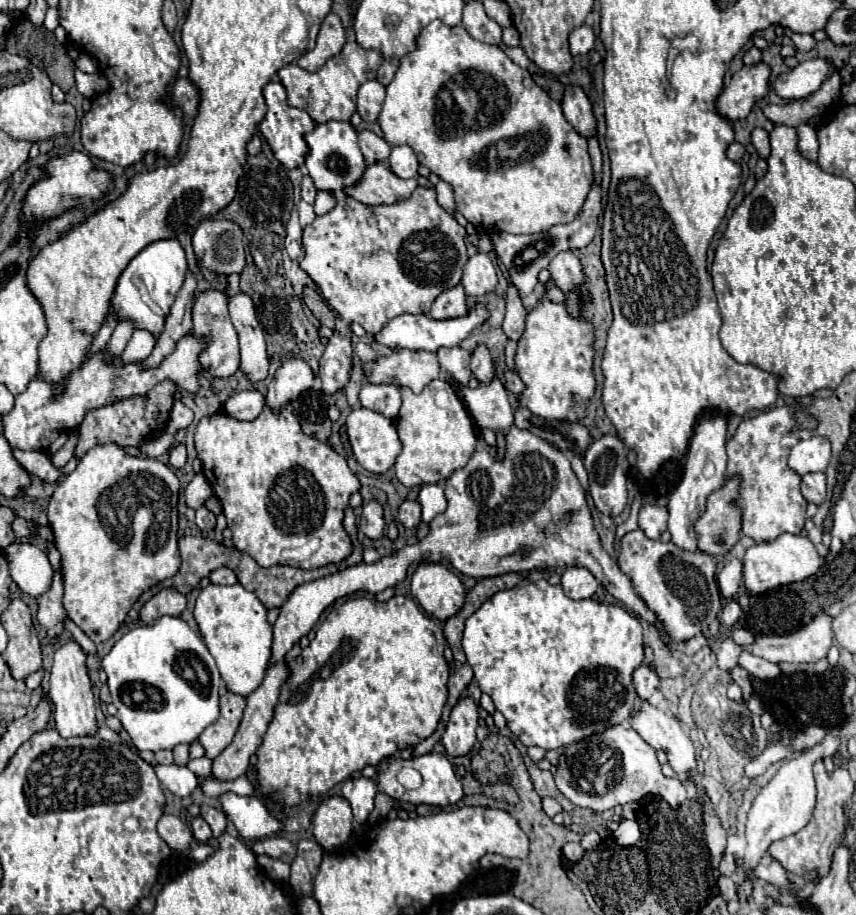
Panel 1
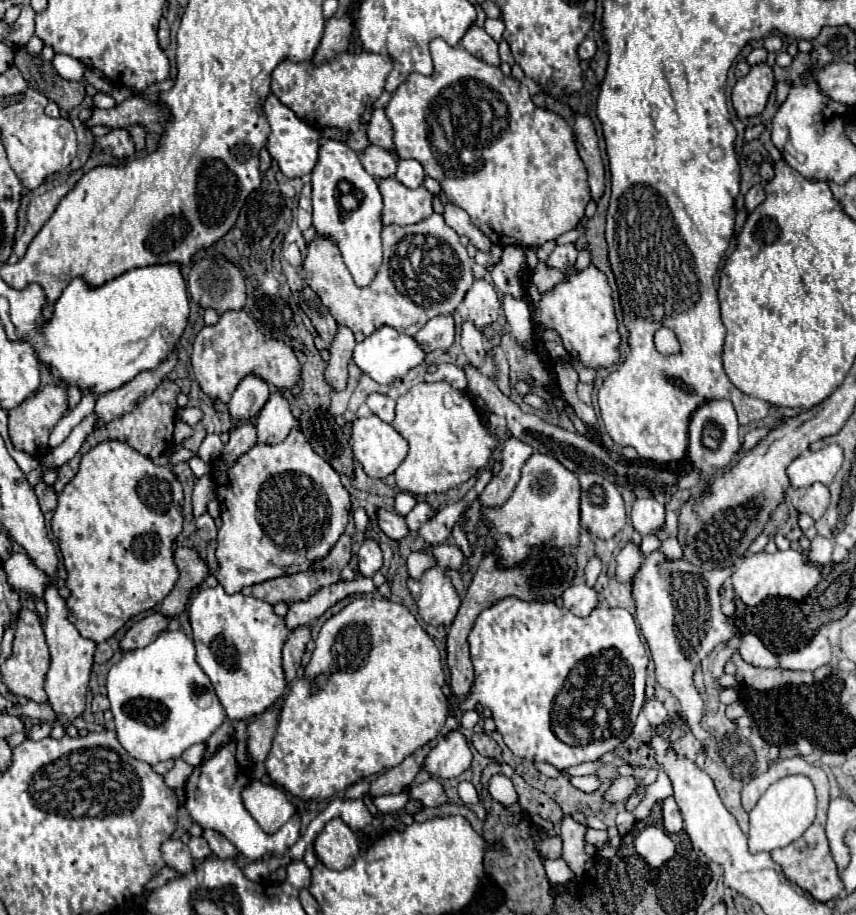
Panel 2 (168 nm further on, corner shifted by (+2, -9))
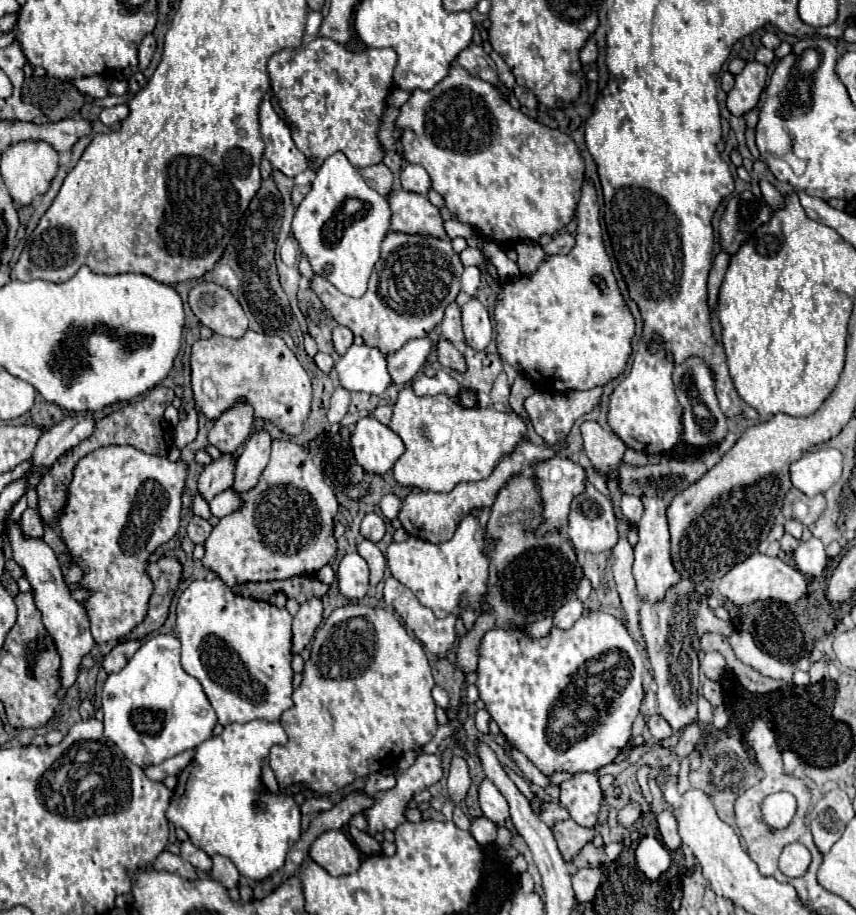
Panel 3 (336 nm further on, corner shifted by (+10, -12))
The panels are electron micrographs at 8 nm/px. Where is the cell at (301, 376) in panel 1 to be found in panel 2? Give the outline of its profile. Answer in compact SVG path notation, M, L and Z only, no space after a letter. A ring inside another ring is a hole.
M274 392L256 420L258 444L278 444L294 428L296 420L290 412L288 398L282 392Z

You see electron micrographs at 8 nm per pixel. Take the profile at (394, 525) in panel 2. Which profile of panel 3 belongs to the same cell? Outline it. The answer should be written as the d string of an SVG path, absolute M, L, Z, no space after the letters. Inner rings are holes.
M368 513L364 519L362 519L362 527L360 527L360 533L368 539L368 541L382 541L384 533L386 533L386 523L384 519L378 515L378 513Z

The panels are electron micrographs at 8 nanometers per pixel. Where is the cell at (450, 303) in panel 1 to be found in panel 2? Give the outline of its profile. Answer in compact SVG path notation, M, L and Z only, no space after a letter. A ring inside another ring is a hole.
M436 316L426 322L426 326L414 336L428 354L436 350L448 350L454 342L454 320L452 316Z

